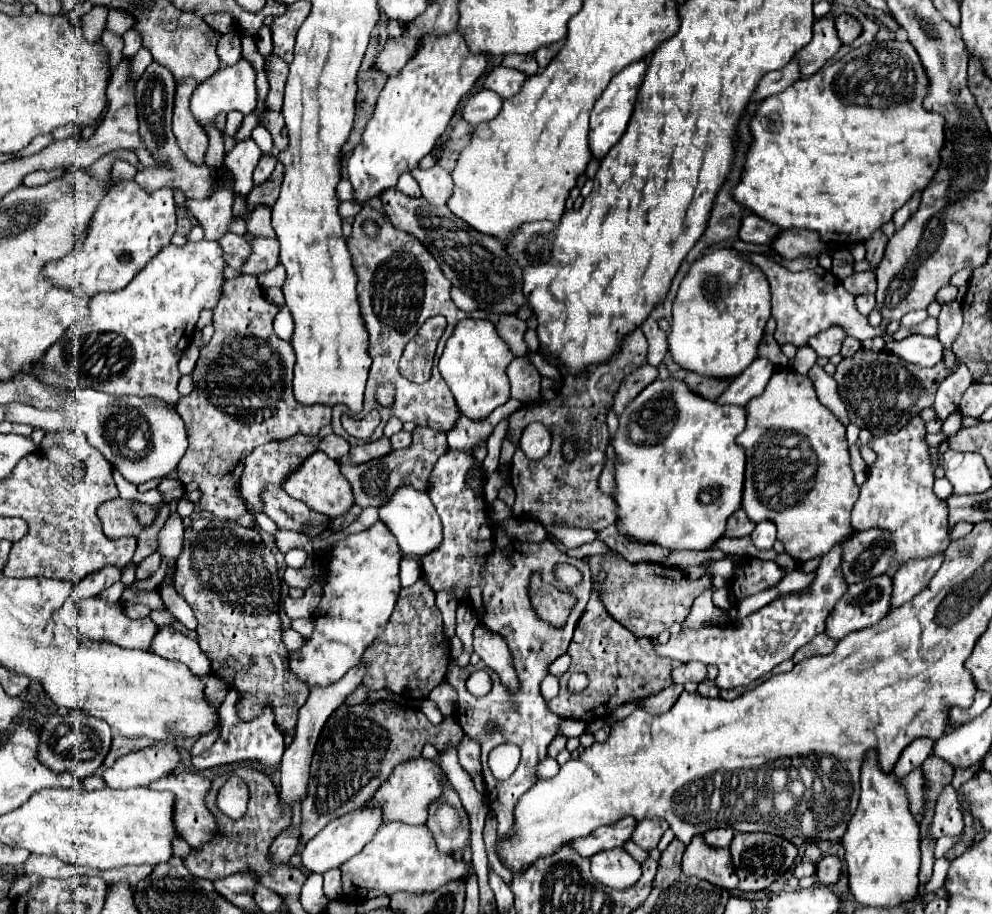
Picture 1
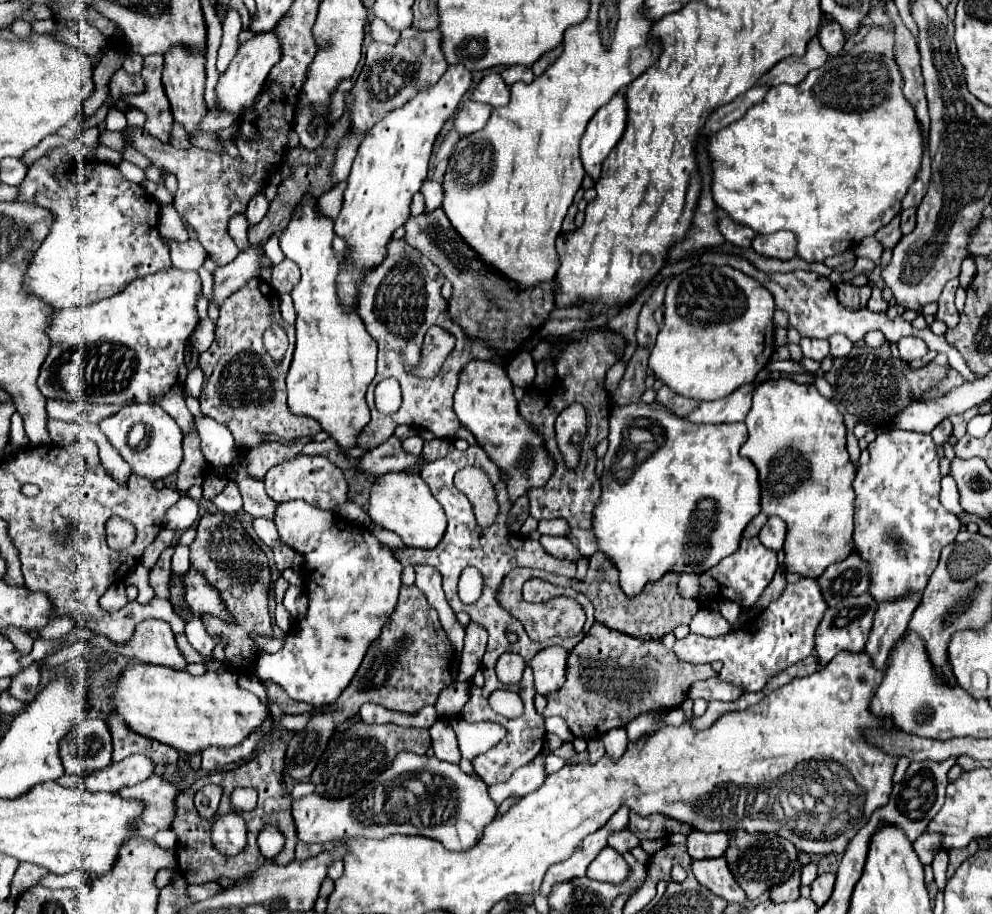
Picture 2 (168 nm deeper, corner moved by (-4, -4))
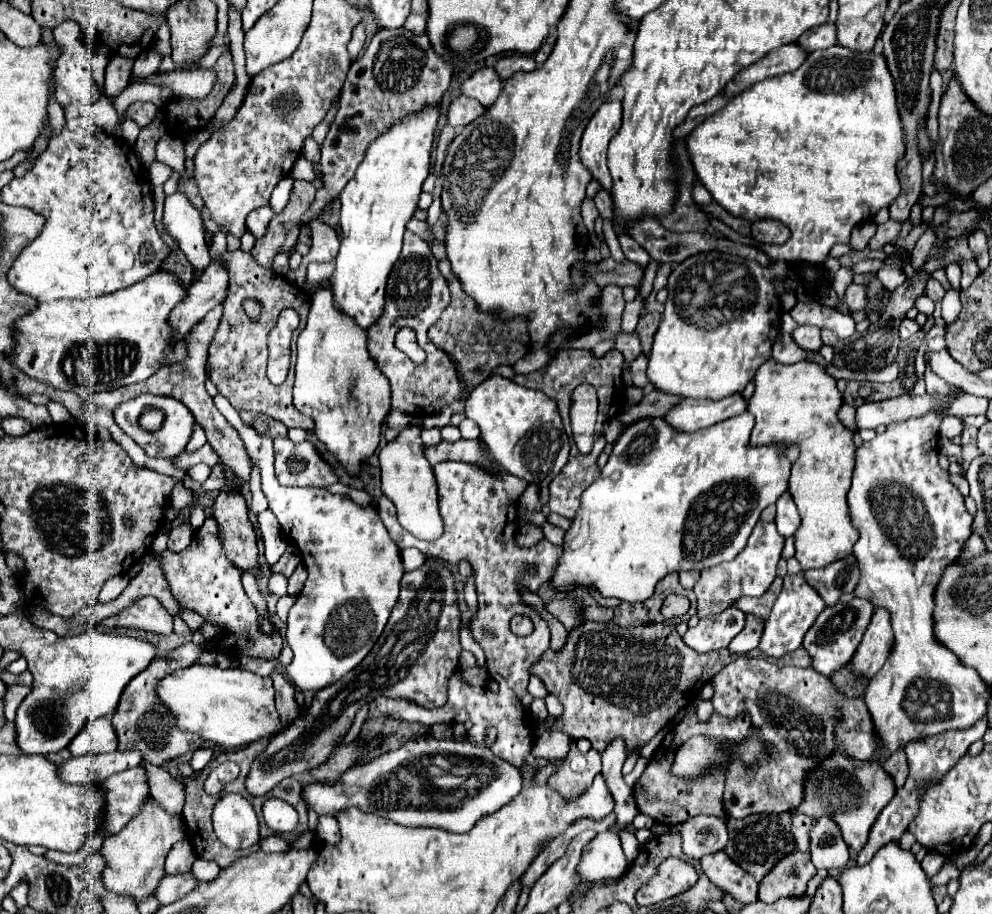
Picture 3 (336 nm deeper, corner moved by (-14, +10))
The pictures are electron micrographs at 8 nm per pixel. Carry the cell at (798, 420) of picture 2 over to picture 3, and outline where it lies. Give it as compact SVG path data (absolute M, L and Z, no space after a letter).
M766 360L758 368L754 380L756 390L748 400L748 412L756 418L756 426L752 430L750 444L798 446L800 456L792 462L792 474L788 480L788 492L802 516L802 524L794 534L796 560L802 570L822 568L852 554L852 546L858 540L858 530L852 526L846 500L856 446L852 442L854 434L838 418L838 410L844 404L842 394L836 388L836 380L826 374L824 366L812 360L796 364Z

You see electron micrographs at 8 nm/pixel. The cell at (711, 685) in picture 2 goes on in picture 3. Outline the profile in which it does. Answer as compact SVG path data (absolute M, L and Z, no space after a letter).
M738 658L712 678L712 686L714 710L724 716L736 716L748 710L752 714L752 726L762 730L764 740L772 748L770 762L756 768L744 768L742 764L728 768L724 810L732 818L790 812L802 802L804 774L838 752L838 748L852 758L872 758L880 748L880 736L864 700L840 696L830 680L814 668L780 668L762 658Z

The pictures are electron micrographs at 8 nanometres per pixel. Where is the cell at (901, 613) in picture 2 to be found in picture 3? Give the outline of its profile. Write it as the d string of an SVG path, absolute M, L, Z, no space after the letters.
M876 608L868 632L860 642L856 656L852 658L852 672L872 678L884 666L888 654L892 652L892 646L894 632L890 624L890 612L886 612L886 608Z

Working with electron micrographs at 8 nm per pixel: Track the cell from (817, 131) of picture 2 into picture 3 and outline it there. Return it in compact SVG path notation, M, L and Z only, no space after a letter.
M840 44L828 48L828 50L816 50L808 56L808 60L794 72L788 72L784 76L774 76L772 80L762 80L756 82L750 90L742 92L724 108L724 112L716 112L716 116L710 116L704 124L698 124L694 132L688 136L688 152L692 158L692 164L696 168L696 174L700 182L710 190L714 202L724 206L730 214L740 216L744 220L756 222L762 218L772 218L780 220L786 224L792 232L790 240L782 246L766 246L766 254L772 256L772 260L804 260L808 264L824 264L830 248L834 244L848 244L850 234L856 226L874 220L876 212L882 208L890 208L890 204L896 200L900 194L900 180L896 174L898 162L906 154L906 140L904 140L904 124L900 120L900 110L898 110L898 100L896 100L896 88L894 88L894 78L888 70L888 62L884 54L876 54L874 50L868 52L856 52L850 48L844 48Z

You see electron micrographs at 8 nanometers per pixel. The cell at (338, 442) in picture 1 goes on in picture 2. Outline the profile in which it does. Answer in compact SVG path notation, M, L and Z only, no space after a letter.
M330 438L324 442L308 442L302 448L302 454L324 454L328 450L338 450L338 446L334 446L334 442L330 442Z

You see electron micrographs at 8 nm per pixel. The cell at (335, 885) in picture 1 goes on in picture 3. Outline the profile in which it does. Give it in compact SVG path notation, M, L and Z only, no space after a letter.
M322 816L320 820L318 820L318 836L324 840L324 842L328 842L328 844L332 844L332 846L338 846L338 842L340 842L340 828L338 828L338 822L336 822L336 818L334 816Z

